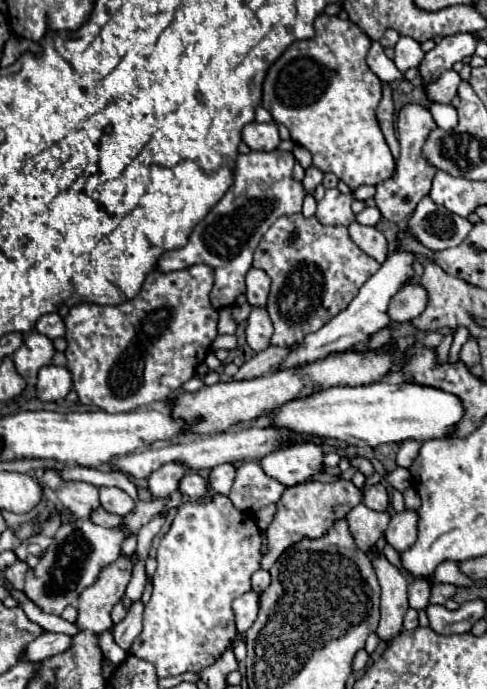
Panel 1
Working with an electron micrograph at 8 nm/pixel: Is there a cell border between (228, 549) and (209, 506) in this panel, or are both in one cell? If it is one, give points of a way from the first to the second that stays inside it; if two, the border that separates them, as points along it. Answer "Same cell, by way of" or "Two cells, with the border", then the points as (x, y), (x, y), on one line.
Same cell, by way of (227, 539)

